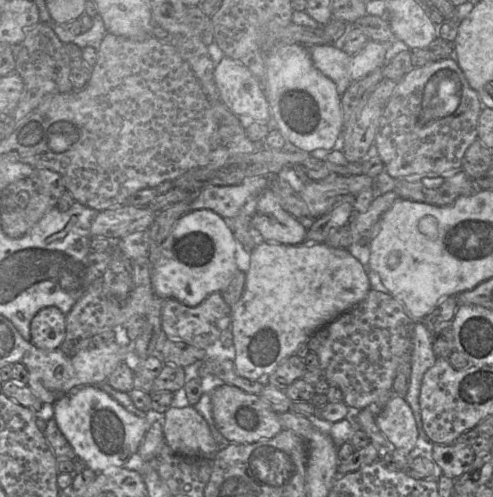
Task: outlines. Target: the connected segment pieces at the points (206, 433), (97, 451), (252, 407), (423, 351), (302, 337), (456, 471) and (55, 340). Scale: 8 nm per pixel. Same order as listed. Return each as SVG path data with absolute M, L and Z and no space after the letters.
M170 406L162 415L164 441L177 454L212 459L217 445L205 419L193 407Z
M93 385L82 386L56 401L54 418L77 458L96 473L124 468L138 451L150 427L150 419L132 414L107 392Z
M225 383L216 386L210 395L215 426L230 443L254 443L272 438L283 430L278 413L259 395L247 393L236 386Z
M423 321L416 322L412 338L412 370L410 386L404 400L409 404L415 418L418 439L427 437L422 427L419 397L423 377L426 371L437 361L433 352L433 332L429 331Z
M262 241L252 250L250 267L245 274L243 294L231 309L229 329L233 334L234 365L241 377L265 383L264 379L280 362L294 355L319 329L361 303L371 290L368 268L347 249L332 248L325 243L288 245Z
M461 443L449 445L434 444L432 460L439 474L456 479L469 470L475 459L471 446Z
M54 306L40 309L30 322L31 342L44 351L58 349L65 339L65 314Z

